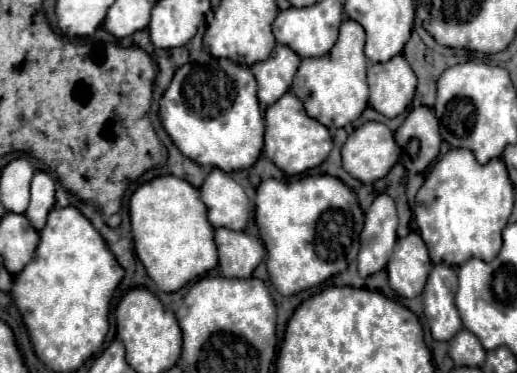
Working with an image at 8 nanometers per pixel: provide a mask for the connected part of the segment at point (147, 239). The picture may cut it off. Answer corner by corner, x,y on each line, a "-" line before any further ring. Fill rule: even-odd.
163,175
141,185
129,199
129,215
131,215
135,253
145,265
147,275
155,281
155,285
161,291
179,291
195,277
217,267
217,247
213,241
213,227
209,225
205,215
205,203
201,203
199,189
195,189
185,179
179,179
175,175

